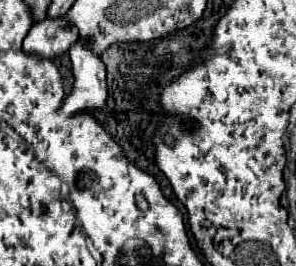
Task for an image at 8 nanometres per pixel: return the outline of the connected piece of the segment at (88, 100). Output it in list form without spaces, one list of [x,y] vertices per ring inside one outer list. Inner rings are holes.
[[[78,38],[70,48],[70,60],[74,72],[74,90],[64,100],[62,110],[74,114],[92,108],[102,108],[108,98],[108,90],[106,90],[106,66],[100,54],[88,48],[88,40]]]

